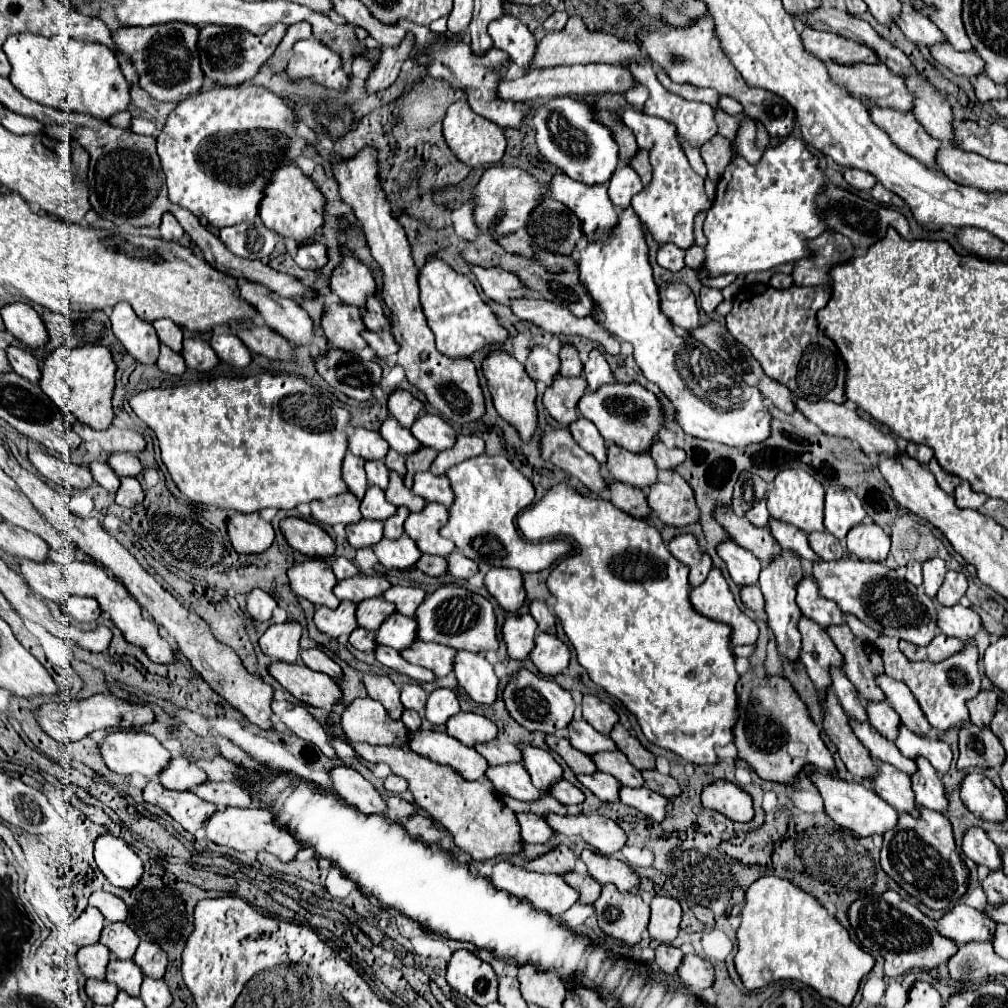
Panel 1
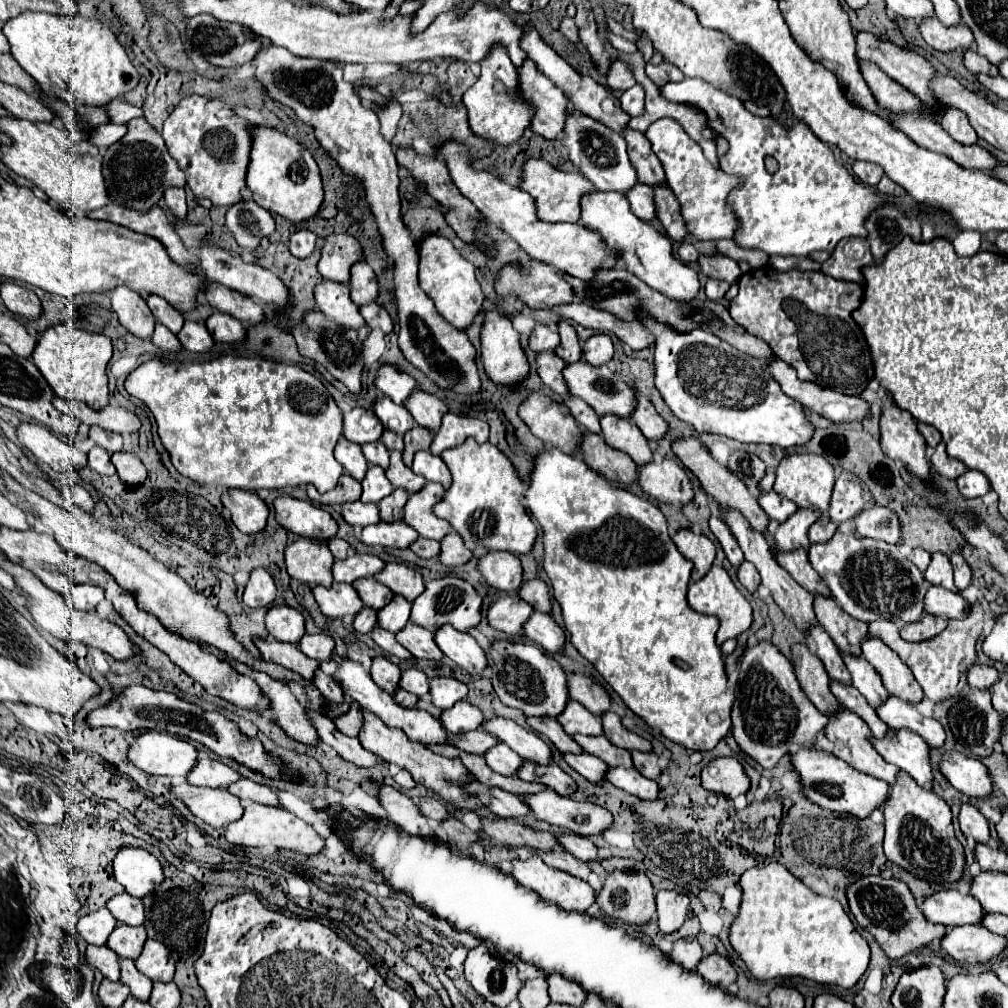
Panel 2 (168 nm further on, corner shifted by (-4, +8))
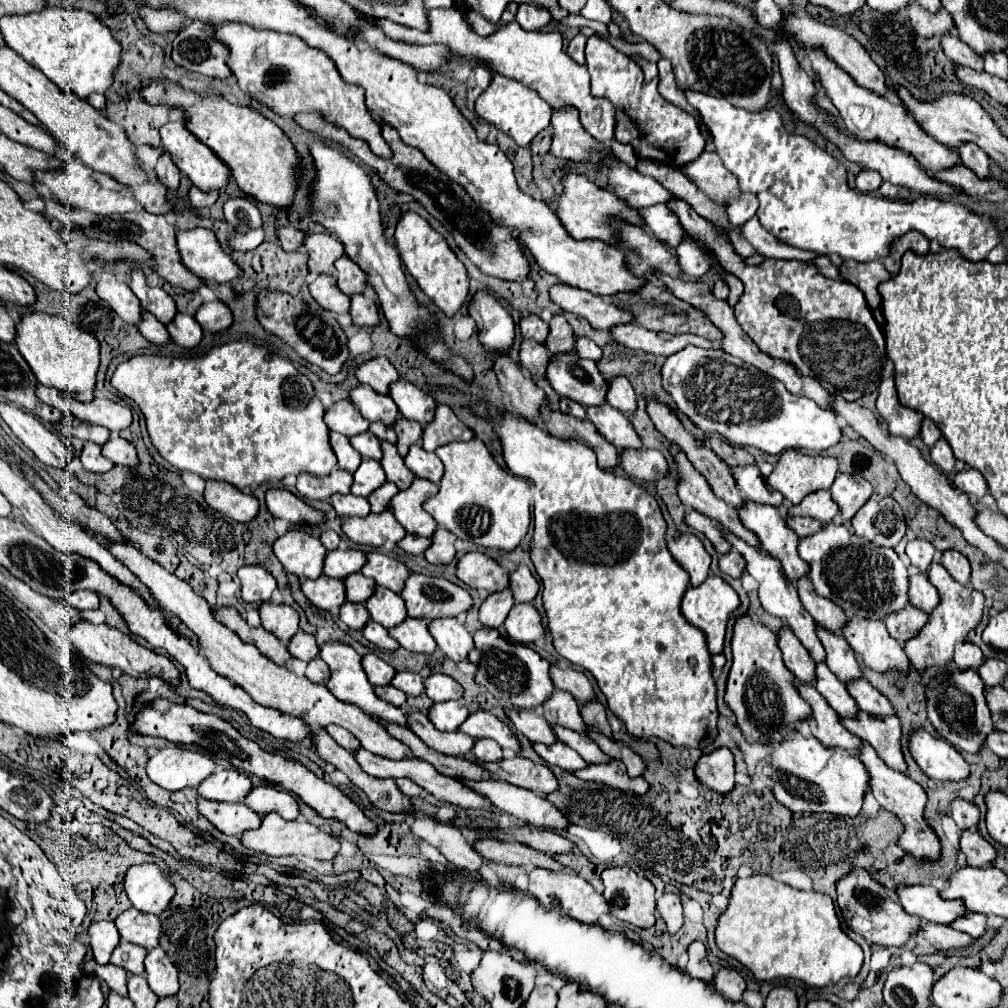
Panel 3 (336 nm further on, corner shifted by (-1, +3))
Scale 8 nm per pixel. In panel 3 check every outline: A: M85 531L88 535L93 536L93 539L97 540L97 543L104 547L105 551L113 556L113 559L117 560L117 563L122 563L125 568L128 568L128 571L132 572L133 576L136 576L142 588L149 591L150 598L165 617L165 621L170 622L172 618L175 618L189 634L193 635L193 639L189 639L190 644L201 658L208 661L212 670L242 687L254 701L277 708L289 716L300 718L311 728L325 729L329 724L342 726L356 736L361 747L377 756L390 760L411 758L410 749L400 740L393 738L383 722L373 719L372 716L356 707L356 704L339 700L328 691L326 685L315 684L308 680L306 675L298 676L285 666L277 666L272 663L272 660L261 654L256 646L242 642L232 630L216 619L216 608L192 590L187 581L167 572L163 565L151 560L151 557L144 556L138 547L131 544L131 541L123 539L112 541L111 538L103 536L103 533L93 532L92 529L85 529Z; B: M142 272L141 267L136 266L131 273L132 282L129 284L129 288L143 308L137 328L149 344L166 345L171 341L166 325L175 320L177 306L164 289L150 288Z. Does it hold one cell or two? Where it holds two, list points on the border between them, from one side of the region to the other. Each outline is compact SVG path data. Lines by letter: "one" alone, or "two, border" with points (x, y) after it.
A: one
B: two, border (143, 311), (149, 311), (165, 325)

